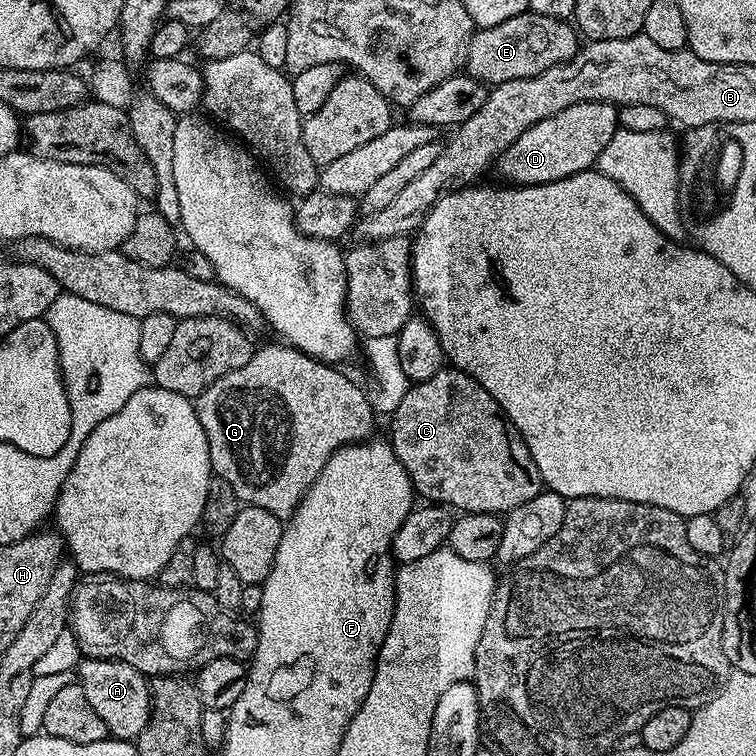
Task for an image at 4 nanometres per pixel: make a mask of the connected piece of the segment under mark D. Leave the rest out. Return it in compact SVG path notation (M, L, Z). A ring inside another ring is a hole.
M582 102L566 106L542 122L534 122L526 134L508 147L494 165L500 171L501 181L512 186L521 184L549 184L562 178L570 178L579 172L587 172L595 165L598 154L606 150L610 138L614 138L619 125L618 108L606 102Z

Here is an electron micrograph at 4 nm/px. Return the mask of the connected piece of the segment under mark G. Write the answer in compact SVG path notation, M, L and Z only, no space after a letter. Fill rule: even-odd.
M287 342L257 347L246 366L218 378L195 401L206 434L212 471L234 490L245 505L291 517L308 487L339 448L359 444L373 435L374 411L369 393L363 392L339 367L315 360Z

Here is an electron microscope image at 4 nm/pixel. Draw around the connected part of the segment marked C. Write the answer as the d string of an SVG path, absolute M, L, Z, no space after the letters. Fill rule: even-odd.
M446 366L434 378L412 384L396 412L390 416L392 436L390 443L398 462L412 479L413 489L425 496L425 501L465 512L513 512L522 502L530 502L542 490L542 481L534 458L522 438L522 434L510 422L510 418L490 398L490 394L474 378L458 369Z

